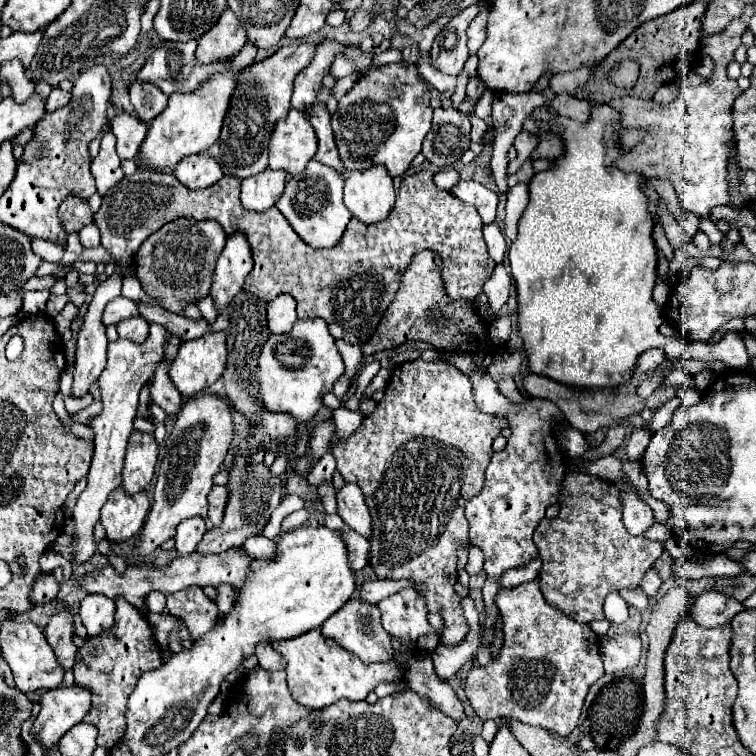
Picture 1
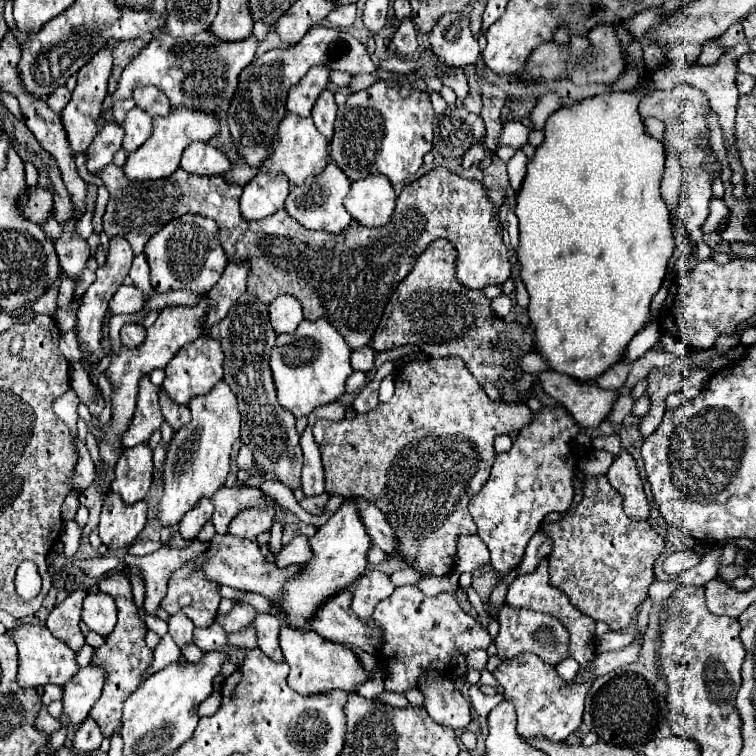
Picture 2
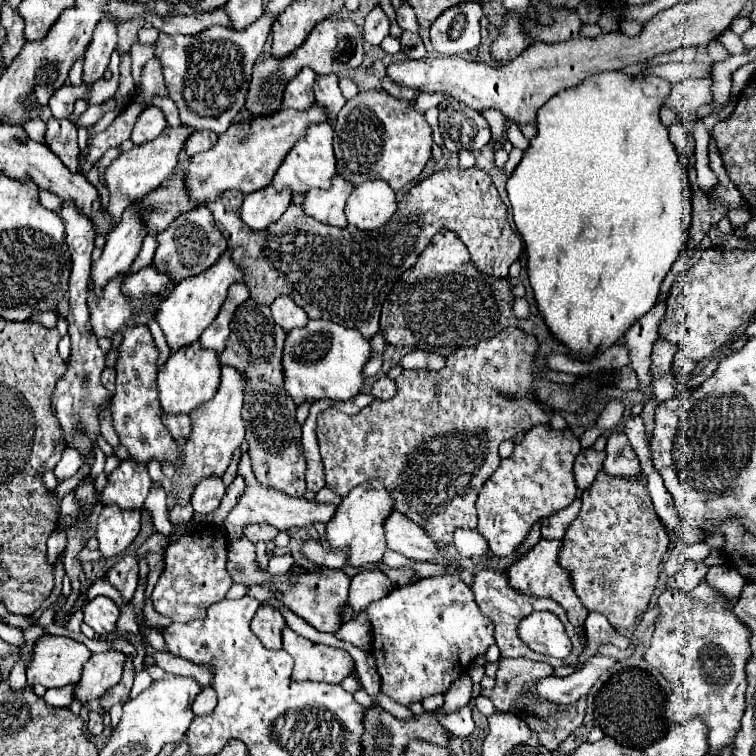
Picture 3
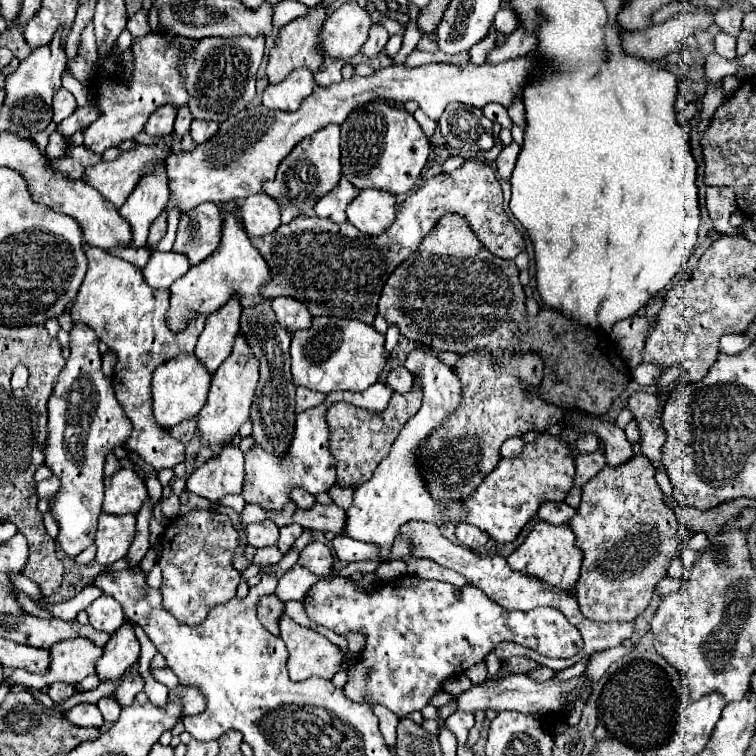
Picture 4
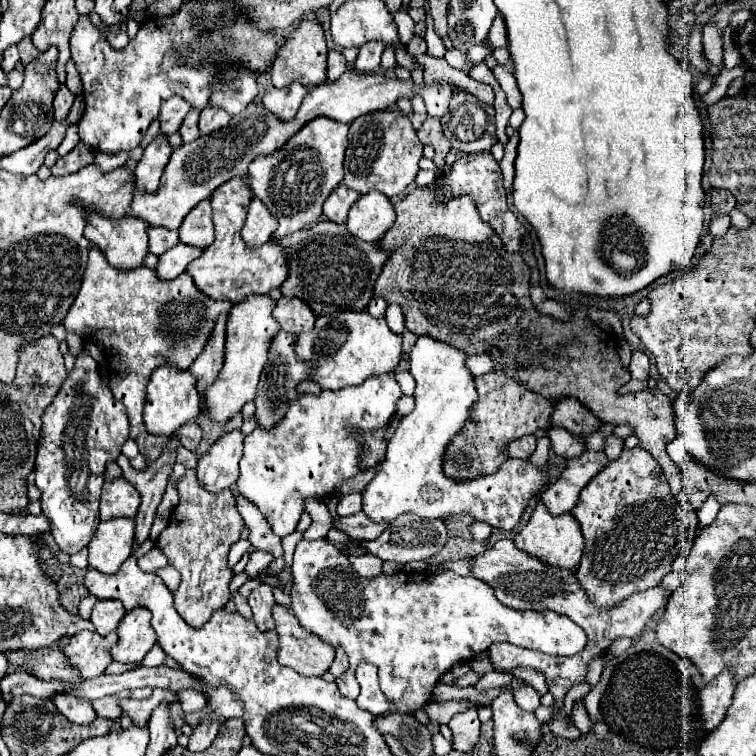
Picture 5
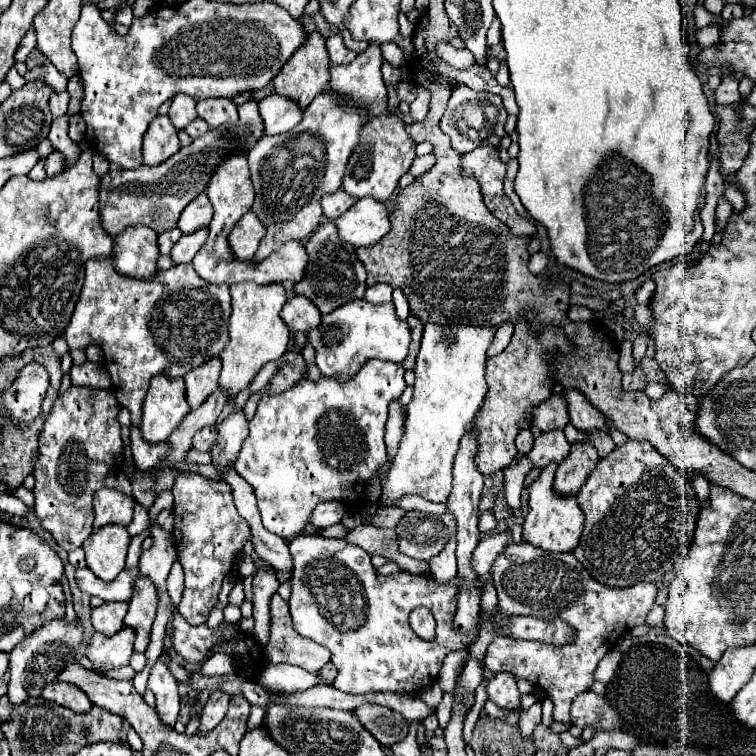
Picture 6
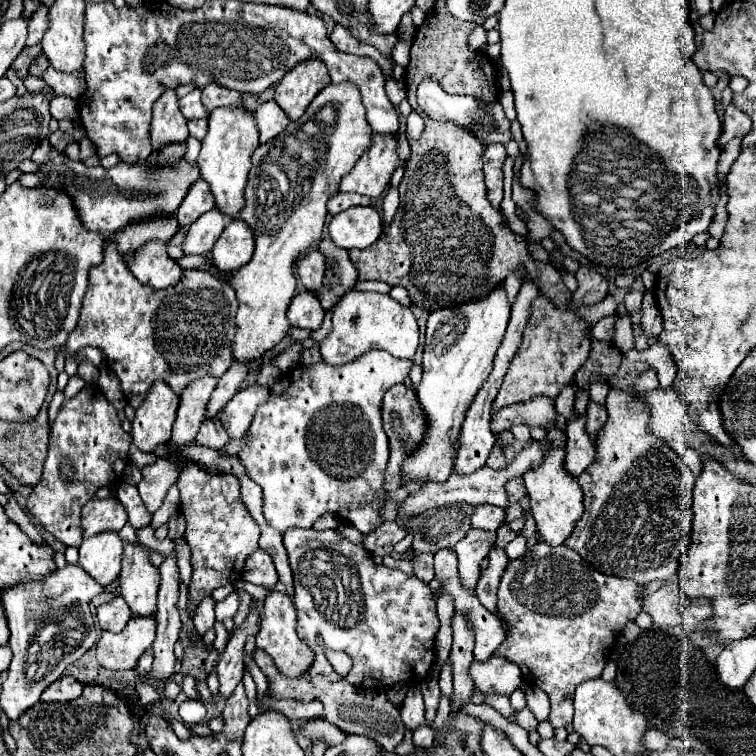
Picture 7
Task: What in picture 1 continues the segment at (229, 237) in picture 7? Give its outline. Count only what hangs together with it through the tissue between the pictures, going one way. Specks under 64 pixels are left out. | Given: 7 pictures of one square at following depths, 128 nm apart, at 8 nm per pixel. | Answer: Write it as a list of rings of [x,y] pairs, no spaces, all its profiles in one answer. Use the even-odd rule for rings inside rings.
[[[266,168],[264,172],[244,178],[242,180],[242,206],[252,212],[264,212],[276,204],[276,200],[282,196],[286,184],[286,172],[284,170],[272,170]]]

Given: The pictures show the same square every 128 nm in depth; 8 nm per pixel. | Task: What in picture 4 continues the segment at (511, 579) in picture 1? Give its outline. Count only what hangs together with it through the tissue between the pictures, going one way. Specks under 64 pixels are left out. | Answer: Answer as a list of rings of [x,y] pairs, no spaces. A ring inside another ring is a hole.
[[[544,502],[538,510],[538,518],[546,520],[550,524],[566,524],[574,514],[576,514],[576,510],[570,508],[568,504],[564,504],[564,502],[560,502],[560,504]]]

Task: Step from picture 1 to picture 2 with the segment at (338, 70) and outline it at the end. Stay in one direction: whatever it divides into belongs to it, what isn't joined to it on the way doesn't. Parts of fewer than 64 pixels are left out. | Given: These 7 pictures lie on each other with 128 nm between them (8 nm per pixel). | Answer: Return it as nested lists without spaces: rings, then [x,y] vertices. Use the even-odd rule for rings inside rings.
[[[320,24],[316,28],[310,28],[308,34],[296,46],[274,48],[264,52],[262,56],[256,56],[252,64],[242,70],[236,96],[228,110],[234,148],[244,154],[250,166],[258,166],[266,158],[272,134],[276,132],[280,120],[286,116],[286,94],[290,86],[294,86],[312,66],[326,66],[330,72],[342,70],[350,74],[374,74],[378,70],[376,64],[370,60],[366,46],[356,40],[348,30]]]

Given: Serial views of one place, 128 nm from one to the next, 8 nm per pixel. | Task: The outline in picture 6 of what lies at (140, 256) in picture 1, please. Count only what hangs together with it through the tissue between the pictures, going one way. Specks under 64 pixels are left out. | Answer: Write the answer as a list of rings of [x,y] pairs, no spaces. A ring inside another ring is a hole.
[[[202,192],[200,196],[196,196],[196,200],[192,200],[192,204],[188,204],[188,208],[182,212],[180,220],[178,220],[178,228],[184,234],[190,234],[202,226],[208,226],[212,220],[212,204],[208,200],[208,196]]]

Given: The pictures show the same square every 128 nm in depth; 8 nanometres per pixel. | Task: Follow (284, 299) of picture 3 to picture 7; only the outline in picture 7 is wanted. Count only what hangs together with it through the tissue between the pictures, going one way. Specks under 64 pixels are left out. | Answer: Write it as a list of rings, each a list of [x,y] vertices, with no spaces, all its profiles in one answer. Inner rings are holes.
[[[302,292],[292,298],[292,304],[288,308],[288,320],[296,328],[306,328],[306,330],[318,330],[324,318],[324,308],[316,300],[312,292]]]

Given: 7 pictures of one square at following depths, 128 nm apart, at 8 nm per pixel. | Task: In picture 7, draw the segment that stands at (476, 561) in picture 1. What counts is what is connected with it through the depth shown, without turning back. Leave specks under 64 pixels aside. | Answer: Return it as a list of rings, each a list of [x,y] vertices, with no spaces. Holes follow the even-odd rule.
[[[482,504],[476,506],[474,516],[472,516],[472,528],[480,528],[480,530],[492,530],[492,522],[504,522],[503,508],[492,506],[492,504]]]

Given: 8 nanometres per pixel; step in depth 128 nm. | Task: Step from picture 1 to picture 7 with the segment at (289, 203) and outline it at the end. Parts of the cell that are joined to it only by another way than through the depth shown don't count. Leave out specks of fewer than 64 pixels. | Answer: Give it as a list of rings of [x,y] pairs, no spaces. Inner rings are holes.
[[[338,192],[336,196],[332,196],[328,200],[328,212],[334,216],[342,210],[348,210],[352,206],[368,206],[370,204],[370,198],[368,196],[362,196],[362,194],[342,194]]]

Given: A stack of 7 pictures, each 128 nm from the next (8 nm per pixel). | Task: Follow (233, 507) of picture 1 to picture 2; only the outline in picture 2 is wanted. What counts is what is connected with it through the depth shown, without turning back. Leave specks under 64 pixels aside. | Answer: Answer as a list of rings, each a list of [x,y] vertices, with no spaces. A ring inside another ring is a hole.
[[[244,510],[240,512],[232,522],[230,522],[230,534],[240,536],[240,538],[248,538],[248,540],[256,540],[258,534],[268,532],[274,524],[274,510]],[[192,542],[192,546],[184,548],[184,550],[176,550],[176,548],[160,548],[154,554],[148,556],[132,556],[126,554],[126,564],[128,566],[138,566],[142,570],[144,576],[144,584],[146,584],[146,600],[144,600],[144,610],[152,616],[156,616],[156,610],[160,606],[160,600],[166,594],[166,584],[168,584],[168,576],[180,568],[188,558],[198,556],[198,552],[206,550],[208,544],[204,542]]]

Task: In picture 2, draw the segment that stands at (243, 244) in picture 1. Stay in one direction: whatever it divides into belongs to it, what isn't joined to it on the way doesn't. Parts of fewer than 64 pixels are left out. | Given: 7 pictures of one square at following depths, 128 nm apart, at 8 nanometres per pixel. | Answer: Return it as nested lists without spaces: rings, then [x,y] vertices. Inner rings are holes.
[[[228,262],[222,278],[210,290],[212,304],[210,304],[208,316],[206,316],[208,332],[212,326],[216,326],[220,320],[224,320],[224,316],[228,314],[232,304],[236,304],[236,300],[246,292],[246,278],[248,278],[248,264]]]

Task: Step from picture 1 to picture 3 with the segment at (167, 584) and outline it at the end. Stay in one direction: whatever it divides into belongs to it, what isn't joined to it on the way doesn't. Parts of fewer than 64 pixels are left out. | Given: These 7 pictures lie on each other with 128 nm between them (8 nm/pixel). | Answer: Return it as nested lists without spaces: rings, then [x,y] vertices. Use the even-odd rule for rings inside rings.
[[[240,538],[238,542],[228,544],[228,562],[226,568],[234,582],[240,582],[244,586],[252,584],[268,584],[272,578],[268,572],[260,570],[256,564],[254,544],[248,538]],[[322,568],[318,572],[310,570],[304,576],[300,576],[296,586],[290,586],[288,580],[284,576],[278,576],[272,580],[272,590],[280,590],[282,592],[282,604],[286,608],[290,608],[294,614],[298,614],[300,618],[304,618],[308,624],[312,624],[316,630],[320,632],[336,632],[342,624],[340,618],[340,608],[346,606],[348,600],[348,586],[350,586],[350,576],[342,570],[330,570],[330,568]],[[328,596],[332,596],[332,600],[328,602]]]

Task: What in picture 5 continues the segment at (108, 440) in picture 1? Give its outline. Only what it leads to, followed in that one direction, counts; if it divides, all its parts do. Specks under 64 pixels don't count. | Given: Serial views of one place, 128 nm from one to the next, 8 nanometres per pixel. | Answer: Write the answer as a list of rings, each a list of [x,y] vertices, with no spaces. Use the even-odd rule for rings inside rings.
[[[238,176],[216,188],[212,194],[212,210],[214,210],[214,226],[216,238],[214,242],[196,258],[186,270],[196,282],[196,286],[208,294],[210,298],[228,298],[230,302],[240,302],[248,294],[268,294],[272,288],[280,288],[280,284],[288,278],[288,260],[284,246],[268,242],[258,248],[244,248],[241,229],[246,220],[248,204],[252,200],[250,178]]]

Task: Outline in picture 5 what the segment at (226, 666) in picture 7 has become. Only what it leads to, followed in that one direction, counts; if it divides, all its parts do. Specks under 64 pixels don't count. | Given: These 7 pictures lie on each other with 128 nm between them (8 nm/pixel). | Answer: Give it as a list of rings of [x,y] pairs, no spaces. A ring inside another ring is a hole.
[[[208,720],[208,724],[198,724],[198,726],[192,730],[188,748],[190,748],[192,752],[202,752],[202,750],[206,750],[206,748],[212,744],[212,740],[216,738],[220,726],[222,726],[222,724],[216,724],[216,720]]]

